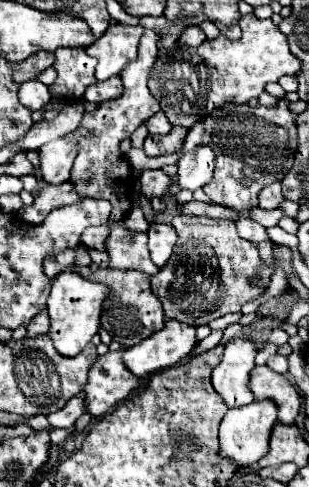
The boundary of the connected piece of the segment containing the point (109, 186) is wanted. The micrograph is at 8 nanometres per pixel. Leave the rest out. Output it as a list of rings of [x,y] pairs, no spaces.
[[[145,29],[141,41],[139,41],[139,57],[135,63],[129,63],[123,71],[121,71],[121,79],[123,79],[123,95],[119,99],[109,99],[97,105],[95,111],[85,111],[81,125],[67,135],[69,139],[77,139],[77,141],[87,141],[87,143],[79,143],[79,153],[75,157],[75,165],[71,169],[71,181],[77,181],[79,193],[83,197],[97,197],[97,199],[107,199],[113,205],[111,211],[111,221],[119,221],[123,219],[129,209],[131,209],[131,165],[127,161],[127,157],[121,155],[119,151],[119,141],[125,137],[131,137],[131,133],[151,115],[155,115],[157,111],[161,111],[159,99],[155,99],[147,87],[149,83],[149,73],[153,71],[157,57],[159,57],[159,49],[157,43],[161,41],[161,35],[157,31]]]

